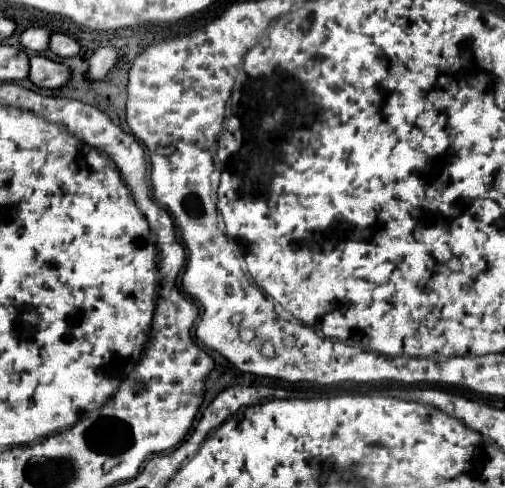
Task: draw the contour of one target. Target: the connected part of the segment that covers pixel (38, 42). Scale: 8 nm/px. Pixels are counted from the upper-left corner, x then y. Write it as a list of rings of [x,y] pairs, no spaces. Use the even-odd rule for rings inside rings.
[[[30,27],[20,35],[20,45],[24,49],[32,49],[32,51],[48,49],[48,41],[50,41],[50,33],[42,27]]]

